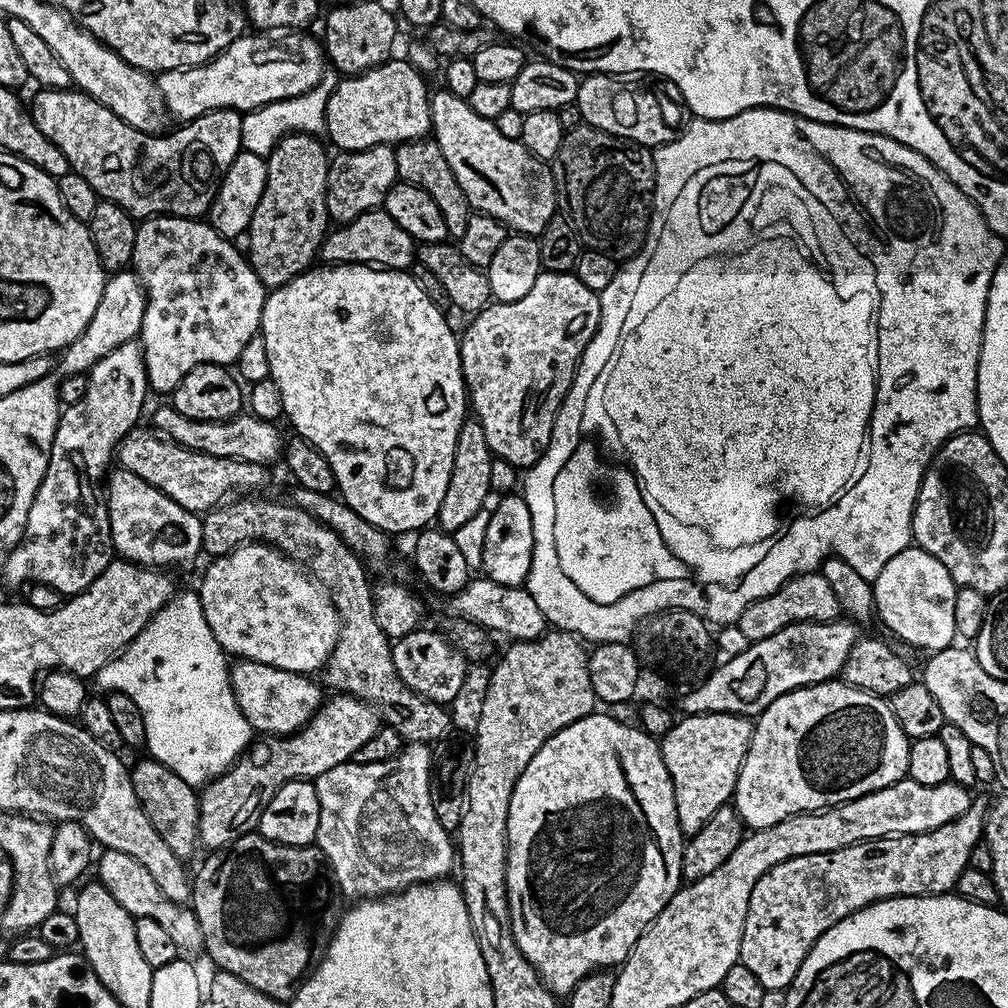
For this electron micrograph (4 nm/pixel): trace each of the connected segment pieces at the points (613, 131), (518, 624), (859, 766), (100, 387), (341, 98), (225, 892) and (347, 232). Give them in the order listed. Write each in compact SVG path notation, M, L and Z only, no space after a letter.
M588 74L580 80L575 103L581 121L606 134L621 136L624 140L645 148L655 150L661 144L669 144L674 139L674 131L664 121L664 108L660 105L659 98L652 92L631 88L620 80L623 79L612 74Z
M474 578L468 585L451 597L457 617L473 620L489 633L505 632L509 641L536 640L544 635L546 621L538 602L529 594L527 587L499 584L487 578Z
M843 679L828 680L825 684L811 684L805 688L796 688L778 697L766 711L761 712L752 729L752 740L748 743L748 752L738 774L734 807L749 829L755 830L774 826L786 818L796 816L799 812L819 812L822 808L832 808L835 804L845 804L854 798L862 798L862 794L870 794L874 790L882 790L894 782L905 779L908 775L908 735L898 726L898 718L894 718L891 703L885 697L876 696L861 688L845 684Z
M131 340L118 350L110 350L86 375L86 394L61 411L46 474L30 506L24 539L8 555L2 570L8 584L49 584L62 594L75 594L89 588L114 558L108 501L102 485L121 438L141 423L144 399L150 396L144 353L139 343Z
M389 58L376 68L366 70L357 76L345 76L339 81L339 83L337 83L336 89L332 91L330 98L326 102L326 122L324 123L324 132L326 133L326 136L329 136L329 138L332 139L333 145L331 144L331 147L333 149L336 147L336 150L339 150L340 152L361 152L362 150L373 148L379 144L390 144L395 146L397 144L404 144L407 140L422 140L431 133L432 101L430 99L430 88L427 88L427 86L424 85L424 83L426 83L425 77L421 75L421 72L418 70L414 70L414 66L410 66L407 59L396 59L397 58Z
M253 830L207 855L204 865L194 872L190 901L204 939L203 951L208 952L219 971L242 978L246 986L270 998L291 1001L317 963L330 932L328 911L332 904L328 899L332 896L332 888L334 892L334 877L323 852L312 844L279 844Z
M377 210L362 214L350 221L349 224L333 227L325 235L318 256L328 266L371 264L393 270L408 270L417 259L418 244L410 234L406 234L406 230L402 230L402 226L398 226L398 222L394 222L394 218L390 218L390 214Z

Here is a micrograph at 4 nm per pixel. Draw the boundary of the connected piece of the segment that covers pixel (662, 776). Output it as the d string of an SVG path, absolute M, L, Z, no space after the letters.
M593 714L558 730L530 758L530 766L518 778L514 786L514 794L510 798L510 814L508 815L508 923L512 925L512 937L518 950L534 966L536 973L544 980L544 985L557 998L567 997L592 972L611 969L619 966L630 954L634 942L658 918L660 911L670 902L670 898L682 886L680 867L682 866L682 850L686 839L680 830L676 803L674 802L674 786L670 774L664 765L657 737L648 735L643 727L631 728L612 716Z

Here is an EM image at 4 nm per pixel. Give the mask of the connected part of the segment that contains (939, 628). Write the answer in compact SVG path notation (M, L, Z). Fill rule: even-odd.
M909 546L882 566L882 574L874 581L874 602L877 611L882 612L896 633L931 654L953 647L955 640L952 639L957 639L954 616L957 591L958 586L950 578L950 570L946 570L934 554L918 546Z

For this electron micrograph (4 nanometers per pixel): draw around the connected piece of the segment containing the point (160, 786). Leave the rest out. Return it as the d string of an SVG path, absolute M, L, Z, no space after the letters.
M143 758L136 765L131 765L130 775L134 794L146 814L150 818L150 826L162 834L162 842L174 850L174 854L181 858L189 858L198 849L200 831L198 818L200 817L200 798L197 789L191 784L182 782L174 770L170 770L162 762L151 758Z

